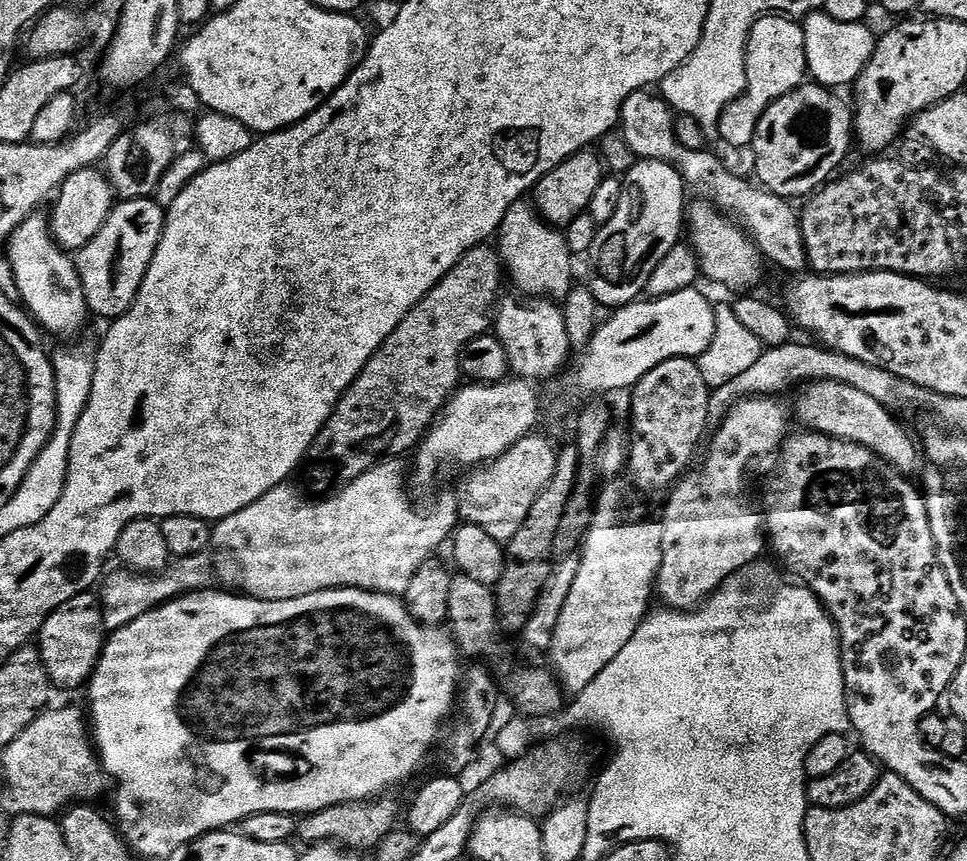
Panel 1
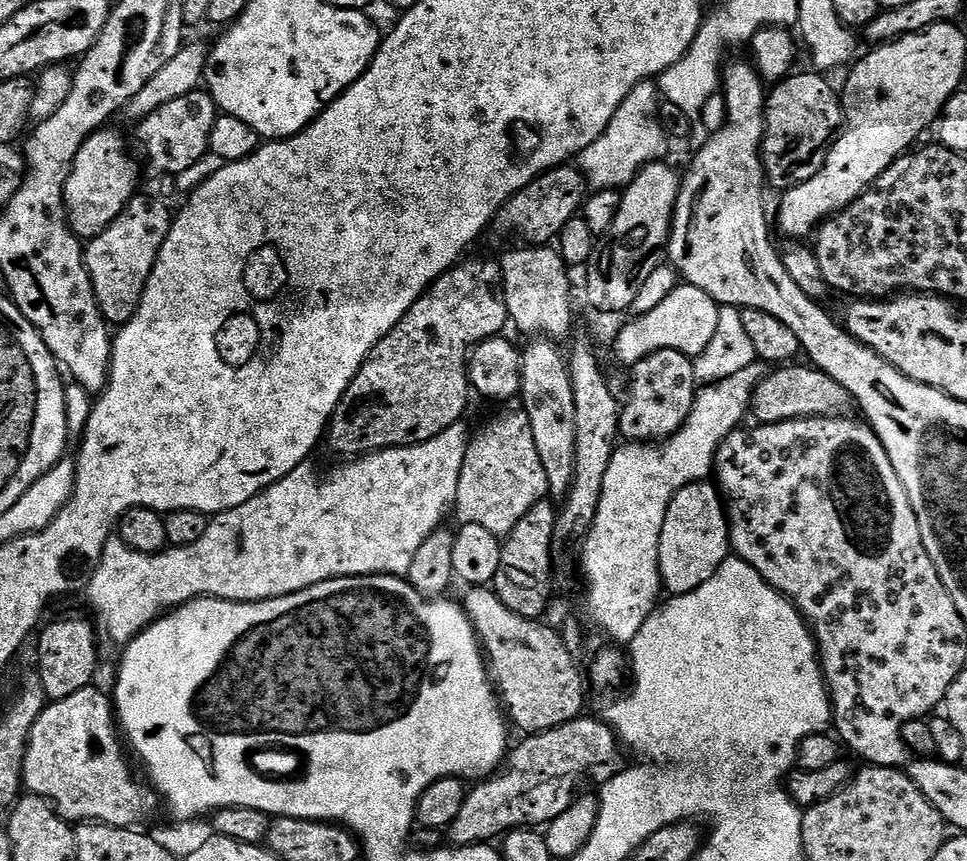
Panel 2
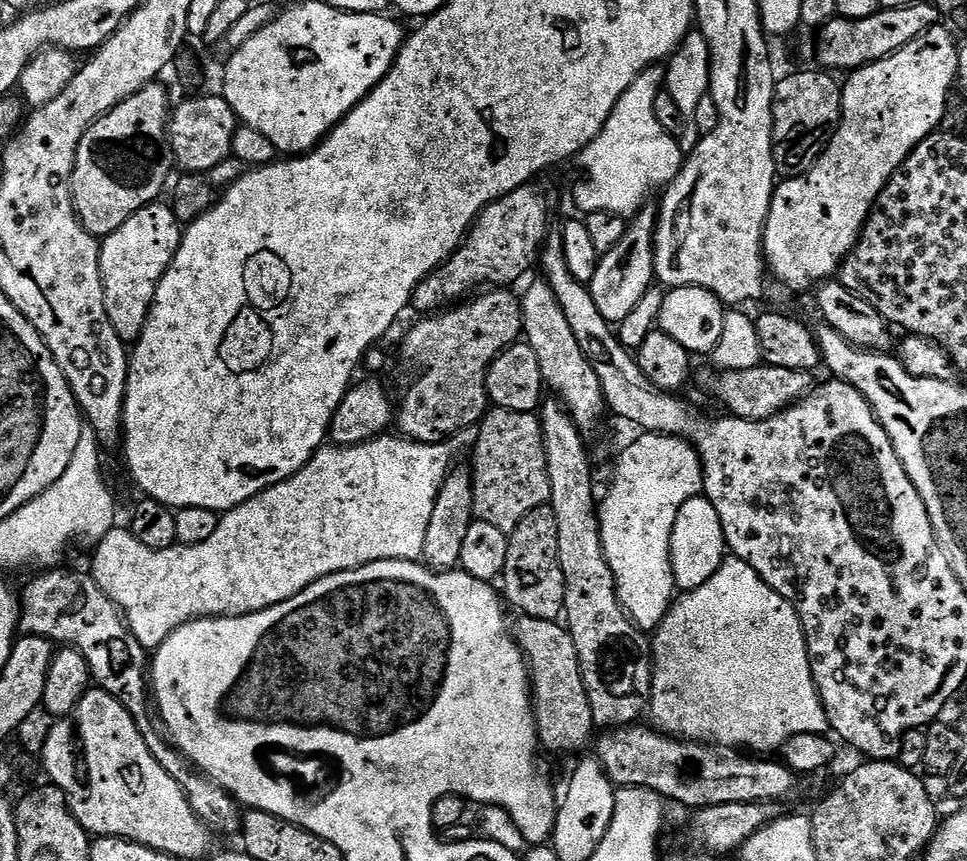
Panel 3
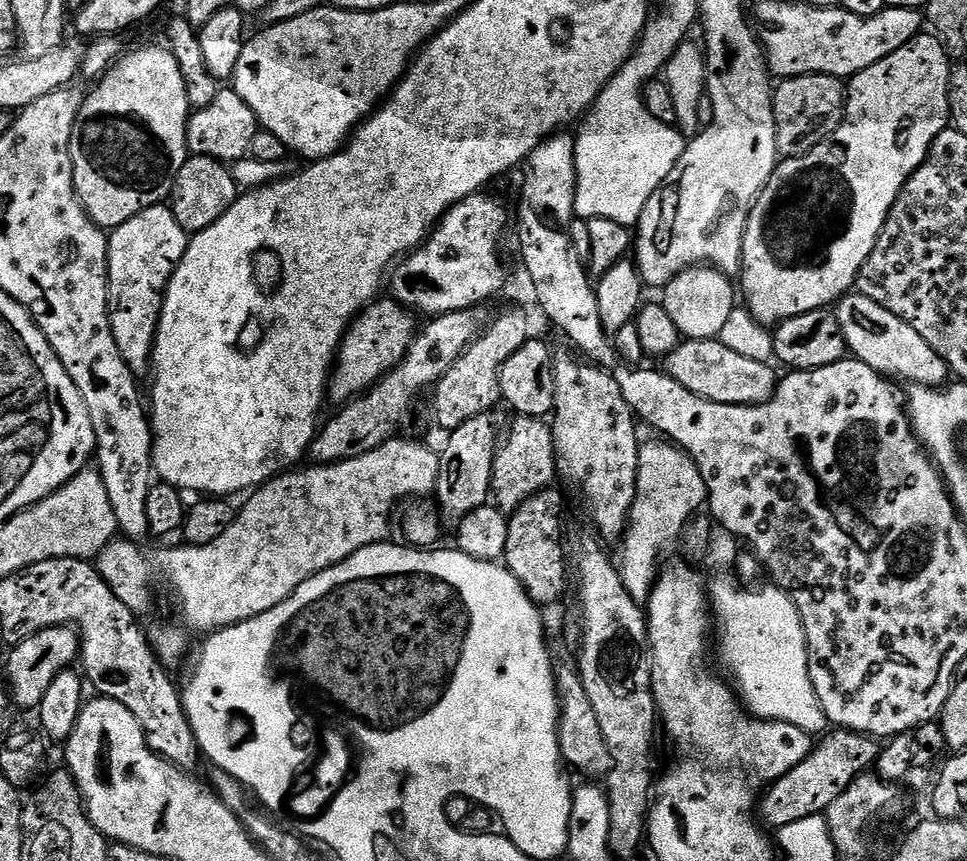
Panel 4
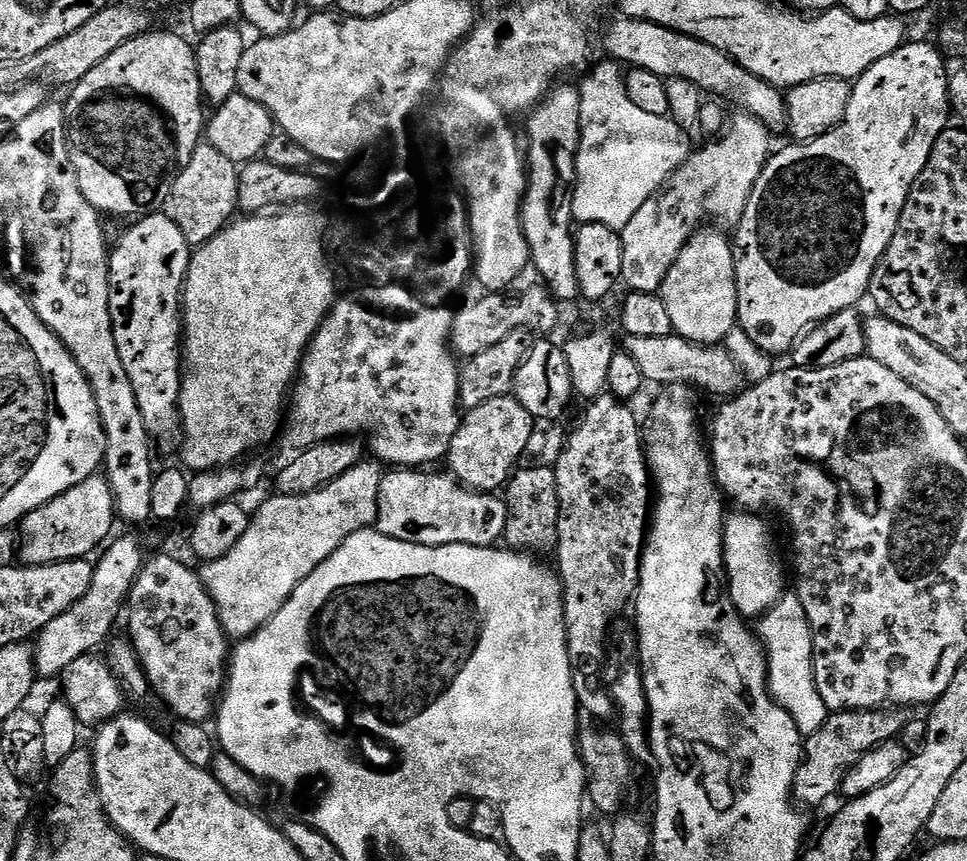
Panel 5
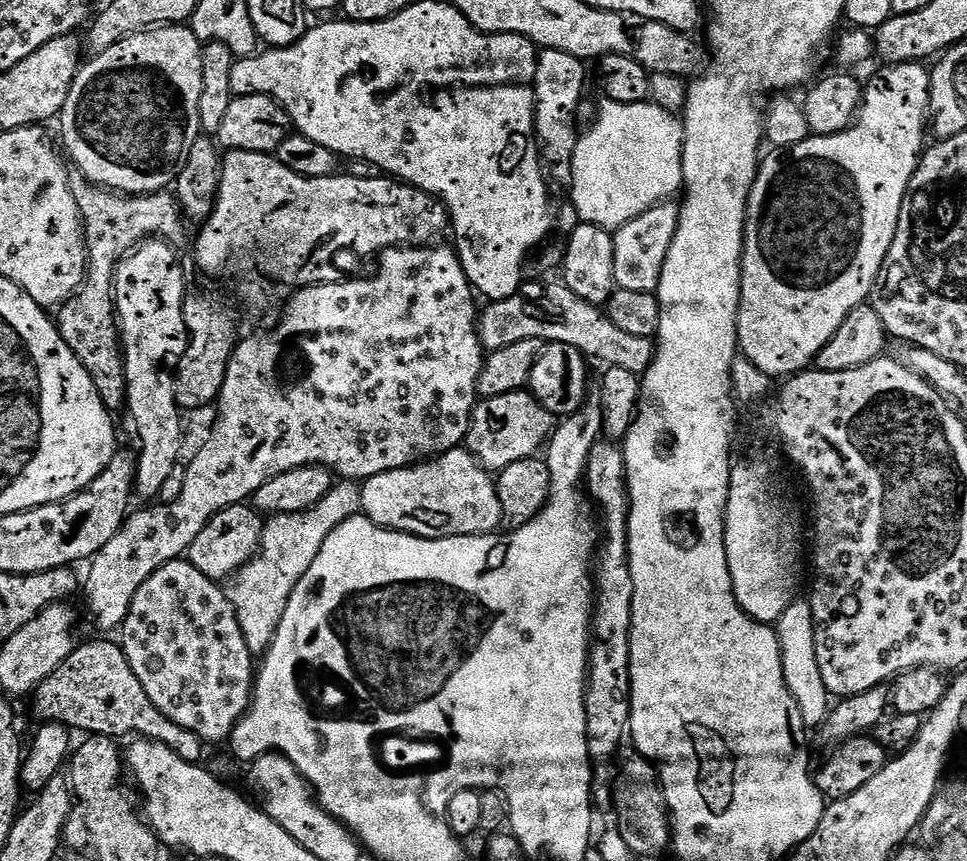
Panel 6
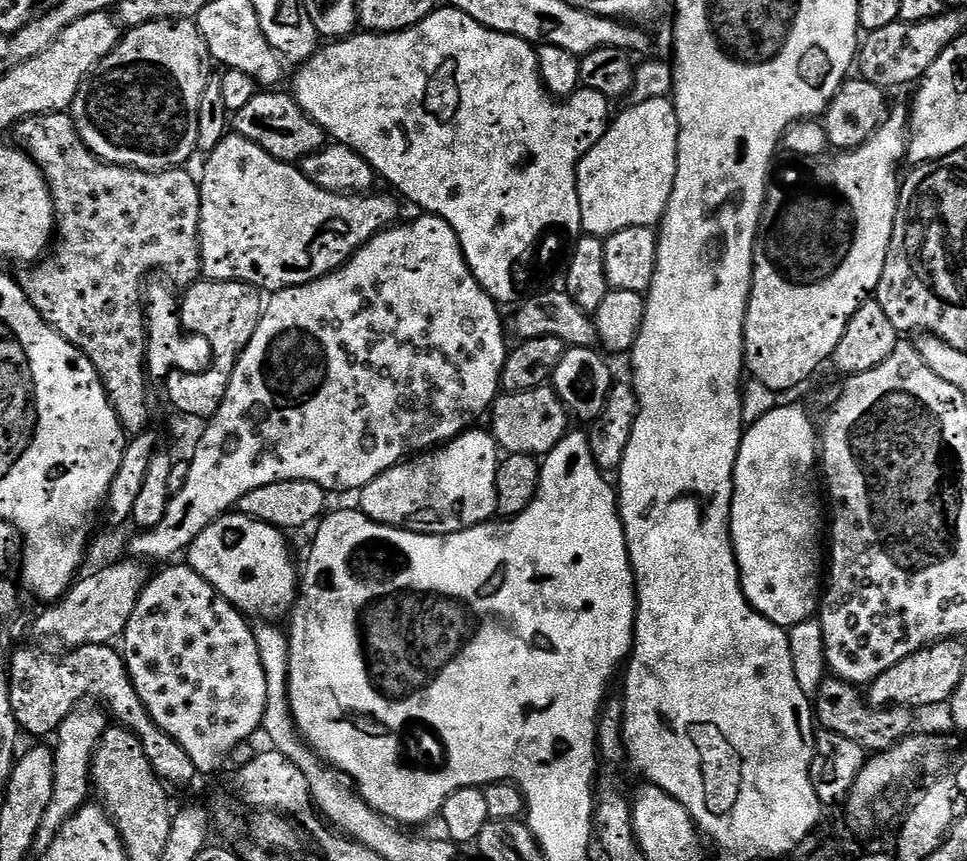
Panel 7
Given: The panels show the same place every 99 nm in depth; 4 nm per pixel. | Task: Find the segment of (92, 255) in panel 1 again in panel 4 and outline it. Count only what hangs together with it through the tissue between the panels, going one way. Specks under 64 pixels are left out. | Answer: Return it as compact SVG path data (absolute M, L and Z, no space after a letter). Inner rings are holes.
M156 204L153 208L134 214L122 226L111 229L108 236L108 317L114 342L128 363L128 369L137 378L147 377L152 363L152 347L160 321L160 311L164 305L164 292L176 269L176 263L186 254L190 236L175 221L171 207Z

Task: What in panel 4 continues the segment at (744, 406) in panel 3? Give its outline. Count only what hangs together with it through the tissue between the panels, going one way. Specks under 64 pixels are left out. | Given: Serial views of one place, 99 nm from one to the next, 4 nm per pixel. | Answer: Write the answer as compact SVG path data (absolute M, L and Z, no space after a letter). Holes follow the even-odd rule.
M681 339L678 347L666 357L666 371L690 394L723 404L765 404L776 393L778 375L771 363L753 362L734 354L719 340Z

